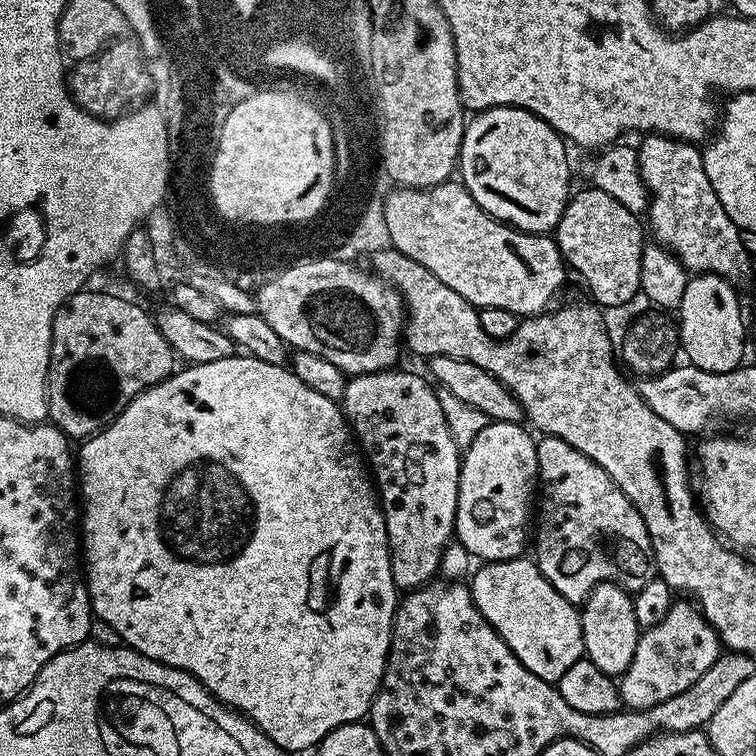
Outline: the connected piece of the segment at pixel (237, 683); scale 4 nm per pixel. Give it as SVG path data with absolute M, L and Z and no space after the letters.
M237 354L230 358L218 358L218 362L194 364L182 368L173 371L172 375L155 384L153 388L147 388L144 392L140 392L126 405L122 414L118 414L116 420L106 425L96 435L89 436L79 445L78 492L82 497L82 568L86 573L88 599L92 602L92 611L95 619L106 622L109 626L114 626L114 630L118 630L121 641L127 647L140 652L143 656L154 658L166 666L181 668L182 671L188 672L221 704L227 704L229 708L239 712L240 715L247 716L257 728L261 728L274 743L284 749L285 753L304 752L307 748L308 751L315 749L316 745L326 738L326 734L330 734L338 726L363 721L369 715L372 699L380 689L380 683L384 677L384 667L388 664L388 651L392 641L392 623L396 617L398 603L398 589L392 577L384 511L380 509L373 477L366 467L365 457L358 451L358 445L353 437L352 429L348 427L348 422L344 419L341 405L330 398L322 398L322 394L310 390L310 386L306 386L306 382L302 382L291 367L284 364L262 362L247 354Z

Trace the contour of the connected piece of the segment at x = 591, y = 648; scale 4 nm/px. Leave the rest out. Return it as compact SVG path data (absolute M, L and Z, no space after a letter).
M602 582L594 586L594 590L590 590L579 613L584 656L606 675L613 678L623 676L634 658L634 650L638 646L638 638L642 631L639 622L634 618L632 596L628 589L618 584Z

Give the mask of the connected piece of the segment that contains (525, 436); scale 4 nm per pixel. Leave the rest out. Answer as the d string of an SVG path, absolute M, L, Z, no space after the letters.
M488 423L463 453L460 462L454 529L458 543L466 546L469 554L480 562L521 559L525 555L524 547L530 544L537 480L538 458L533 433L523 423Z

